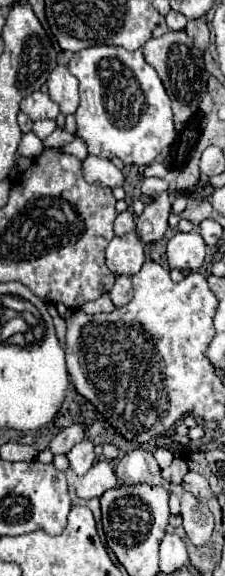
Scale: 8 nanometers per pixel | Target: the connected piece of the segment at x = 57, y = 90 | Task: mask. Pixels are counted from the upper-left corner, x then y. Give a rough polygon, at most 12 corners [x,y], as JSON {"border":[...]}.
{"border":[[57,66],[47,78],[49,98],[61,112],[79,106],[77,78],[67,66]]}

